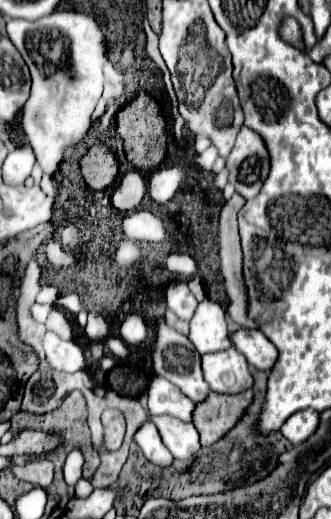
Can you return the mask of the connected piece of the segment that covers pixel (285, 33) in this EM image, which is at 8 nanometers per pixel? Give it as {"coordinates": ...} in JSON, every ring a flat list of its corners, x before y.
{"coordinates":[[284,18,282,26,280,26,280,36,288,44,292,44,292,46,296,46,300,50,304,48,301,27,296,18]]}

